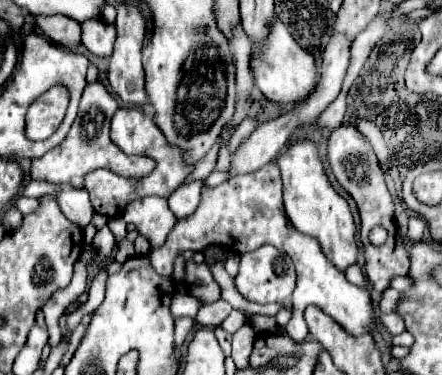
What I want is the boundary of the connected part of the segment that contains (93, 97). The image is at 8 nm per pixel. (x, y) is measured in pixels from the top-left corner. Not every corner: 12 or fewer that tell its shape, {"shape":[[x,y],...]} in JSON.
{"shape":[[86,85],[60,145],[32,161],[30,177],[82,187],[108,167],[122,177],[154,169],[108,137],[118,103]]}

